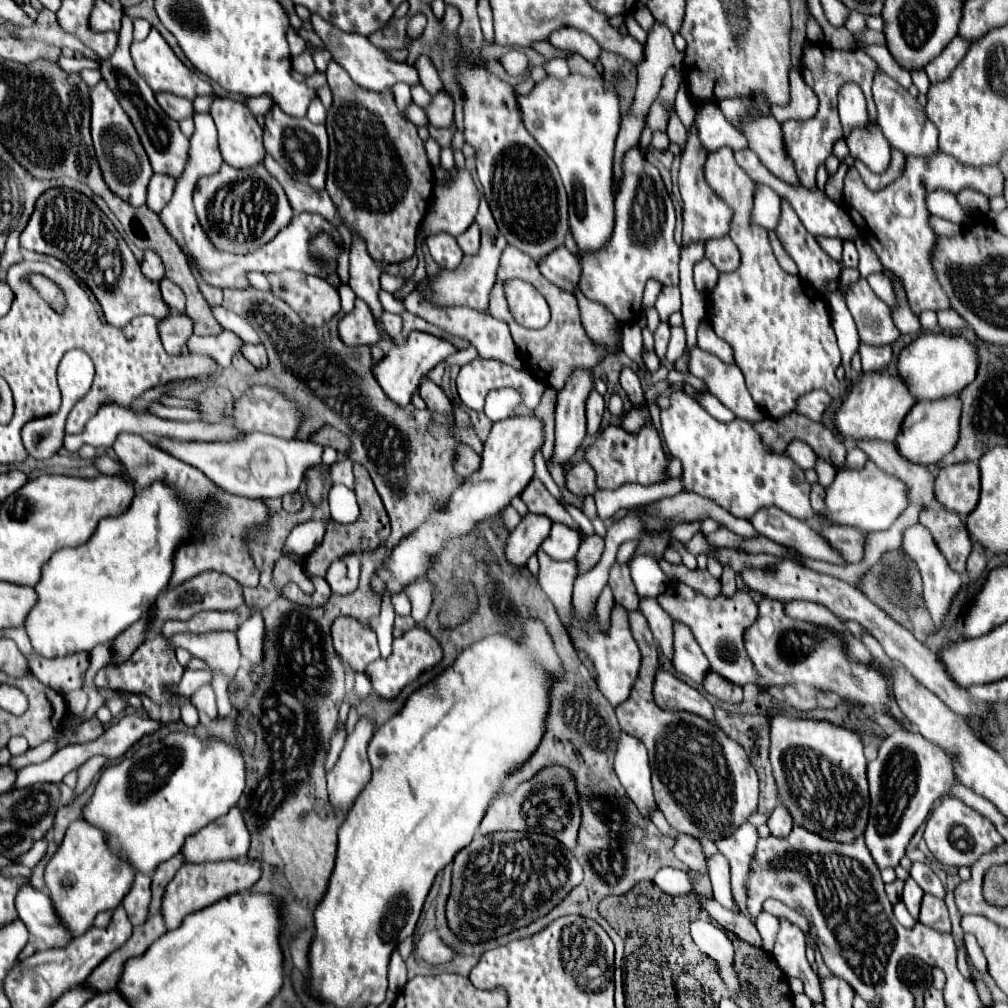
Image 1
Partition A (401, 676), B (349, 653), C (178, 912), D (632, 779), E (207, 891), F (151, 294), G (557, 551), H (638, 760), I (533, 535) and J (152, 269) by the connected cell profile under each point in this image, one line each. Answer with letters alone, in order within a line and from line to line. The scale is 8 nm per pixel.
A
B
C E
D H
F
G
I
J

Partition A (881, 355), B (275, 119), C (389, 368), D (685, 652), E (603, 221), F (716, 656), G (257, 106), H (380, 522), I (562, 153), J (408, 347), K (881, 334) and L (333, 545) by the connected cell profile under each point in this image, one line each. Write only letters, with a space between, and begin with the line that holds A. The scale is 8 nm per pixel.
A
B
C J
D
E I
F
G
H L
K

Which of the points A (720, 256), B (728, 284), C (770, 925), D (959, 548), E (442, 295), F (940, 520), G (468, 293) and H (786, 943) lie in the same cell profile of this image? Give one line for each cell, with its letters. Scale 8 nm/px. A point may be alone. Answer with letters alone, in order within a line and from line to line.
A
B
C
D F
E G
H

